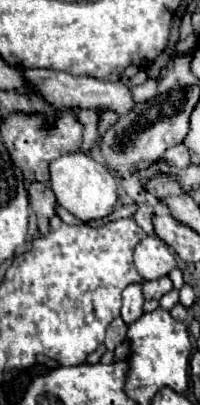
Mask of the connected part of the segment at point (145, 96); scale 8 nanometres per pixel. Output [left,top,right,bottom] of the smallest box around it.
[132,77,158,103]

